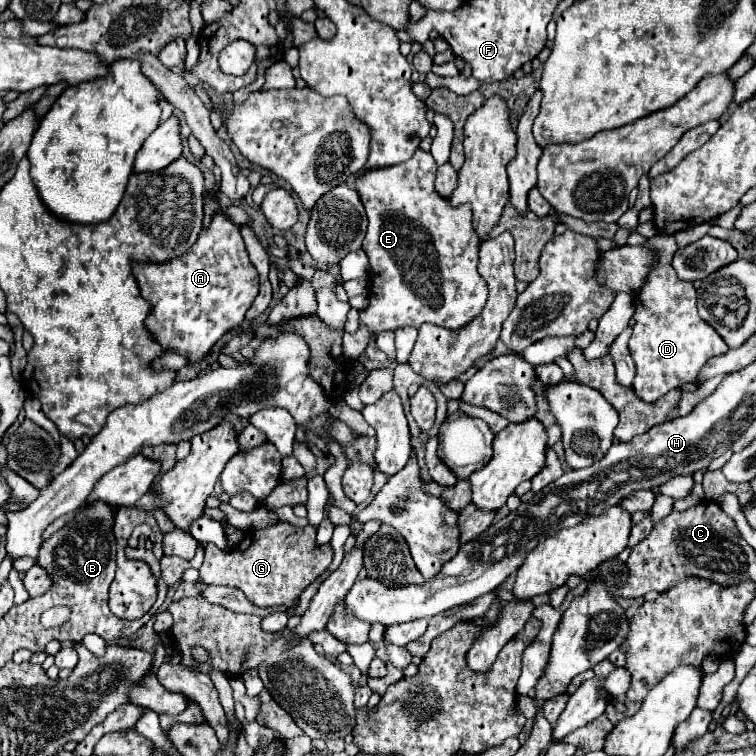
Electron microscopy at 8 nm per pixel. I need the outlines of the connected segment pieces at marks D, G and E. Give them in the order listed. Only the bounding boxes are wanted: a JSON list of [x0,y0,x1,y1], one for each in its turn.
[[630,234,728,402],[200,522,332,608],[342,148,488,360]]

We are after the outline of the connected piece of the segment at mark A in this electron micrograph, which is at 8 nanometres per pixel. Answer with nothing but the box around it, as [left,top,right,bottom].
[132,214,260,362]

